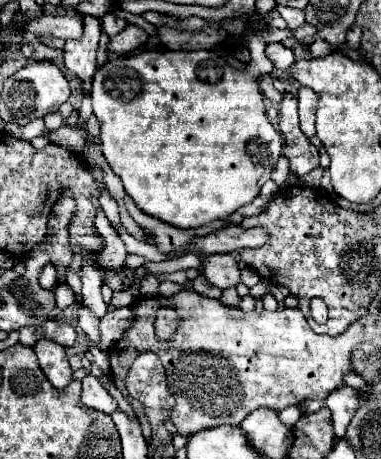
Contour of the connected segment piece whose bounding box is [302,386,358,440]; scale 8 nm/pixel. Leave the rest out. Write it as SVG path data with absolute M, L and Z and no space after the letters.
M342 386L342 388L338 388L338 392L332 392L326 400L320 400L320 402L308 400L302 406L304 412L316 412L320 408L328 408L332 412L334 436L338 440L342 440L344 434L346 434L346 428L348 428L348 424L350 424L350 420L354 416L354 412L358 408L358 398L356 398L354 388Z

